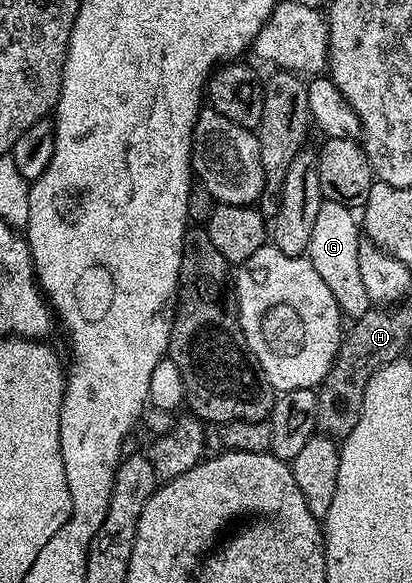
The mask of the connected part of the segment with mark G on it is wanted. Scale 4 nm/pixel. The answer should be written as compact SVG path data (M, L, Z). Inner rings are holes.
M322 202L319 214L315 217L315 225L311 229L311 241L307 258L311 265L315 265L315 273L323 277L327 289L331 289L331 297L339 305L342 316L350 320L357 320L363 313L371 309L367 289L363 285L359 274L359 245L361 235L359 232L359 219L352 210L338 203Z

